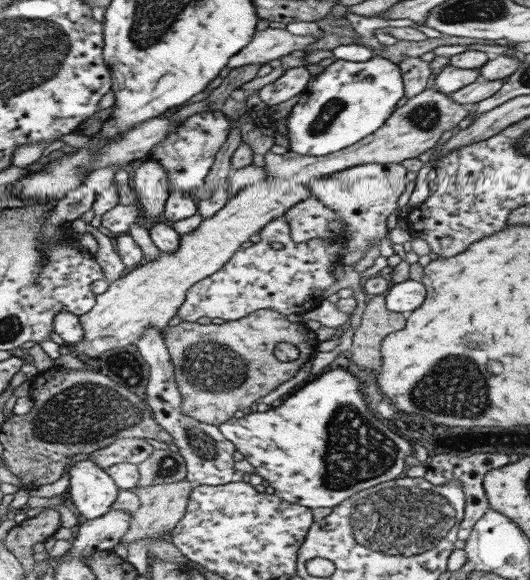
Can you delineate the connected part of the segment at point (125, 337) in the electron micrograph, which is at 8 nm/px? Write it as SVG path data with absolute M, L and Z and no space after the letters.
M424 89L420 94L407 99L402 106L396 108L391 116L372 134L344 147L344 149L335 151L333 154L314 157L298 155L289 150L282 155L267 151L263 156L265 178L262 181L239 189L226 200L226 203L212 217L201 220L198 228L190 233L180 235L178 247L172 253L159 252L159 255L152 261L134 267L124 276L108 283L108 288L103 295L95 295L94 307L87 314L78 317L82 327L82 341L68 346L70 351L75 351L76 355L86 356L90 361L96 361L96 357L100 357L102 353L135 344L141 333L148 327L162 331L167 327L168 321L178 312L178 308L184 302L184 297L191 285L217 272L233 257L234 251L240 249L240 245L248 241L250 235L256 235L262 227L273 219L281 217L295 203L308 198L310 196L310 180L365 163L400 163L404 159L417 158L420 153L434 149L445 136L457 130L458 122L464 119L470 108L471 105L453 102L447 95L432 89Z

